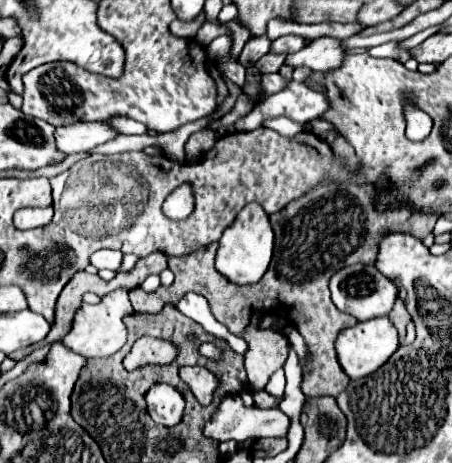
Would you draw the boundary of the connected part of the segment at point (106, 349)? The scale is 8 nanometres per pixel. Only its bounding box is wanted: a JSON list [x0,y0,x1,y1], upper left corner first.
[61,289,133,359]

